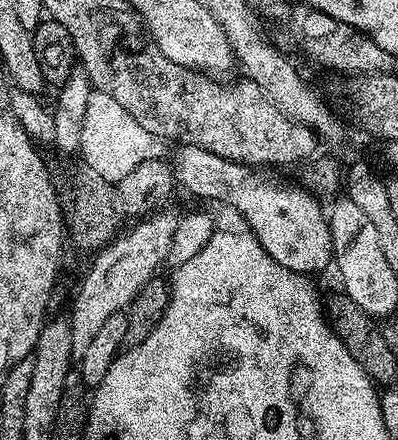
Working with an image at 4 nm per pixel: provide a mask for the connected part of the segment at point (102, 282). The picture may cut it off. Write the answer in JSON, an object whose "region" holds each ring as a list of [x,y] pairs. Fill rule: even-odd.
{"region":[[[158,211],[139,220],[135,229],[123,232],[114,238],[105,249],[93,258],[90,270],[74,297],[74,310],[68,314],[72,331],[72,351],[74,357],[81,359],[84,351],[92,344],[92,338],[103,329],[104,323],[114,313],[121,313],[132,303],[132,299],[159,272],[158,268],[167,264],[172,235],[180,220],[179,214]]]}

